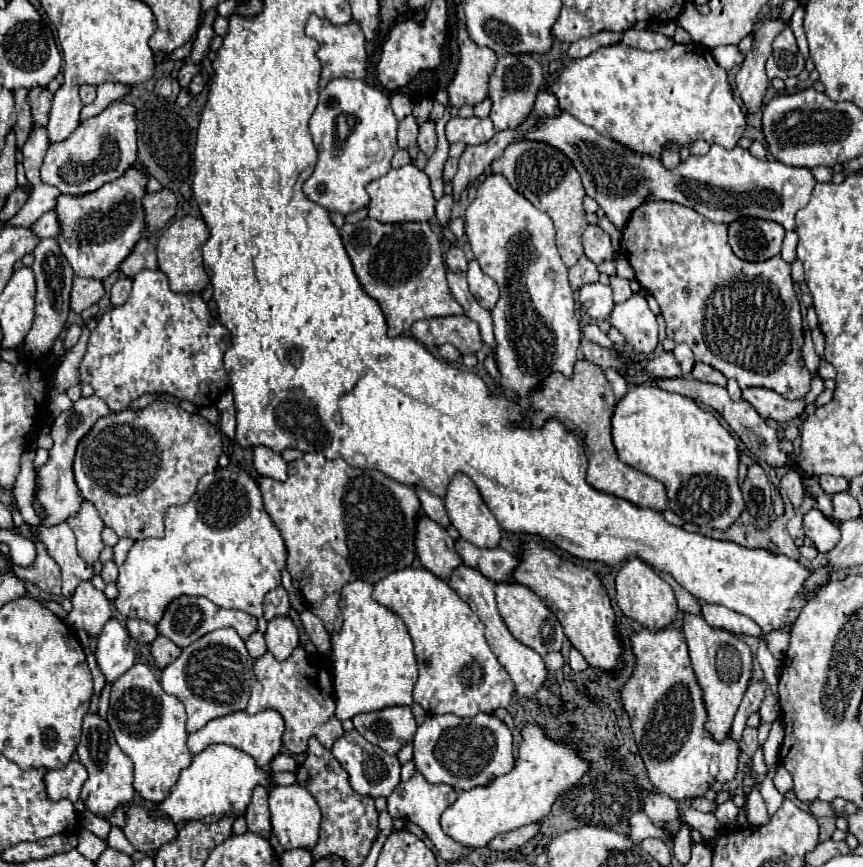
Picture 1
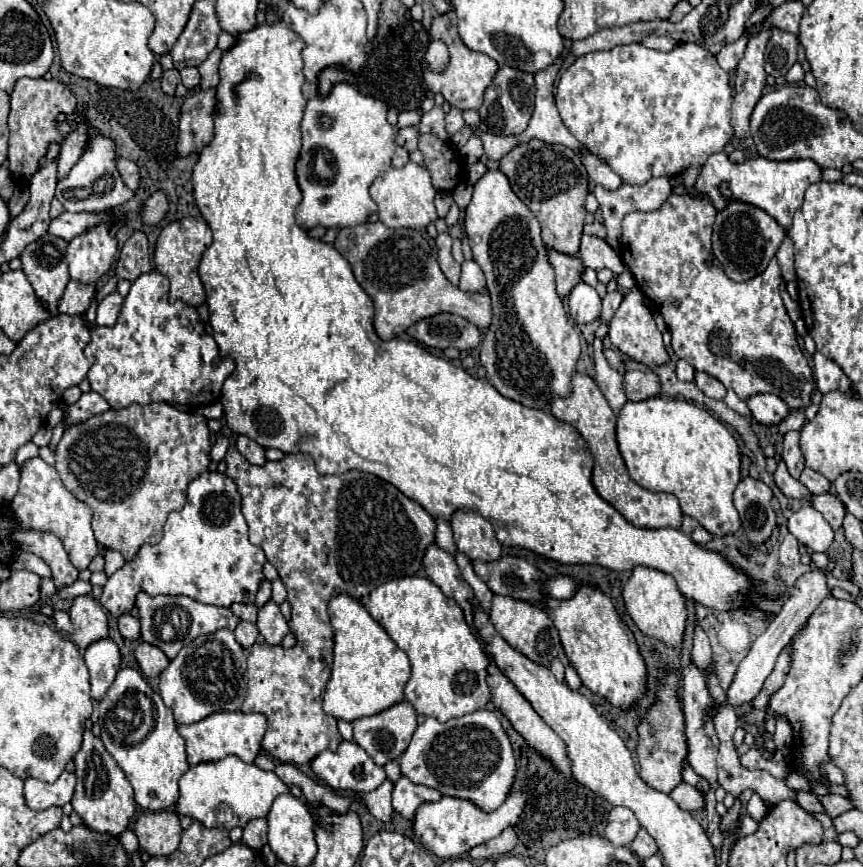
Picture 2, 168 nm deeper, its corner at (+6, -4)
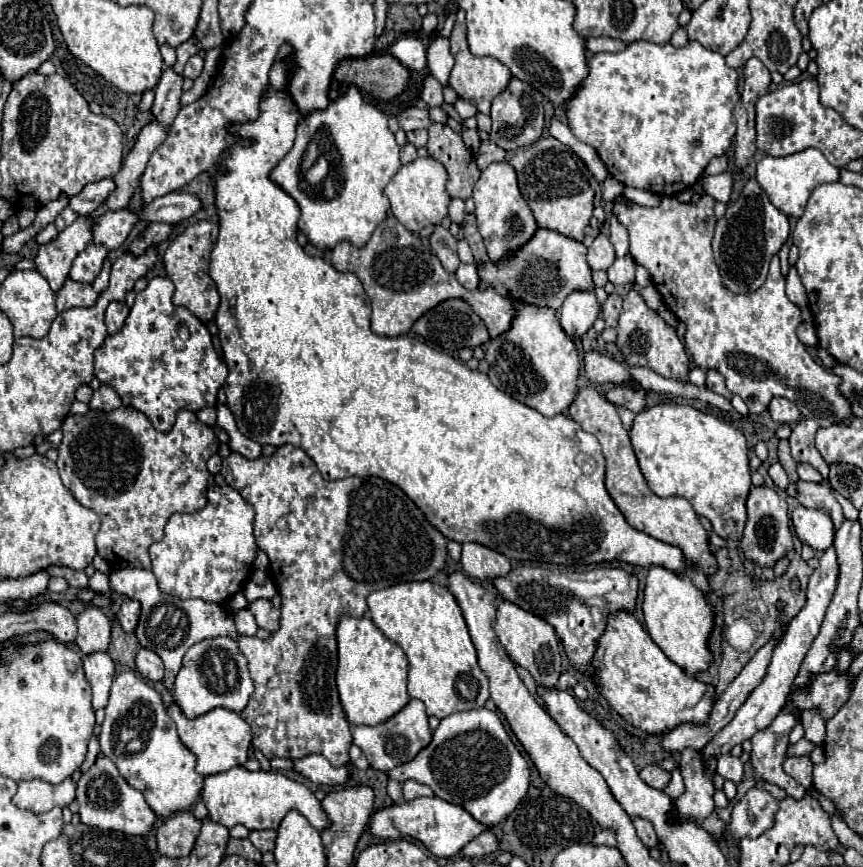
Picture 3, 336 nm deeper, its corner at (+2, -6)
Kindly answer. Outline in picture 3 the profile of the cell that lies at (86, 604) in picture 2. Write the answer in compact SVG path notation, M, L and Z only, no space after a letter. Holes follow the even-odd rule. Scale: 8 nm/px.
M87 605L77 615L77 627L79 627L79 635L75 643L85 655L95 651L107 651L111 641L111 623L99 607Z

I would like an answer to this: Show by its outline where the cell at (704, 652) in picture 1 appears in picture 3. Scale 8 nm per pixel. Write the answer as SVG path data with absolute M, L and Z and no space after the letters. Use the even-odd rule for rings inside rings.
M683 749L681 759L679 759L679 771L685 779L685 793L675 799L675 813L681 819L693 819L693 821L703 821L707 819L713 809L713 773L717 767L715 757L705 757L697 749Z

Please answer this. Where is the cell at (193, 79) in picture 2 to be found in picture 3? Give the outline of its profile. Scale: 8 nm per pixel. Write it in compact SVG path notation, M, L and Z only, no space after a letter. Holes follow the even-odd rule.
M193 55L193 57L187 61L183 75L189 77L189 79L197 79L197 77L201 75L201 69L203 69L203 57L201 57L201 55Z

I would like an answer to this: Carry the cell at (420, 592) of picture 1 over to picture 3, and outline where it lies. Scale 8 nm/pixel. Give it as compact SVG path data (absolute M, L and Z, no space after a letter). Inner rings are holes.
M431 581L399 583L367 597L373 623L387 639L401 645L409 659L407 691L425 703L427 715L445 719L451 713L479 709L489 699L489 679L477 663L477 651L465 619L447 587Z

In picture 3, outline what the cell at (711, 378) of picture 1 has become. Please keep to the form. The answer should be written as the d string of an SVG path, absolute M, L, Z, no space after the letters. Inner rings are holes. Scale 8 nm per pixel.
M707 371L707 389L713 391L713 393L723 395L725 399L731 399L733 397L733 393L729 393L729 389L725 387L725 379L717 371Z

